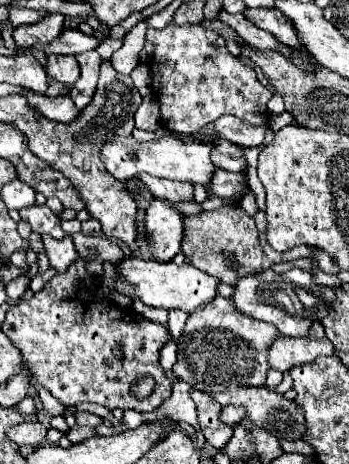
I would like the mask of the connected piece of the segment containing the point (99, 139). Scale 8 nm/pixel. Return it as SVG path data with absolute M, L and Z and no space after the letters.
M104 61L100 67L100 79L98 79L98 89L94 93L92 103L82 109L82 115L74 123L54 123L48 119L42 121L24 121L18 125L18 129L24 131L28 137L30 151L44 159L50 167L56 171L64 173L76 191L82 195L86 201L86 209L94 219L102 223L102 233L108 239L120 239L124 241L132 251L136 251L136 237L138 237L138 227L136 227L136 203L134 199L122 191L122 183L112 179L102 163L100 163L100 147L106 143L106 139L114 137L128 137L134 129L134 113L138 105L142 103L142 97L138 89L134 87L132 79L126 75L120 75L114 71L114 67Z

